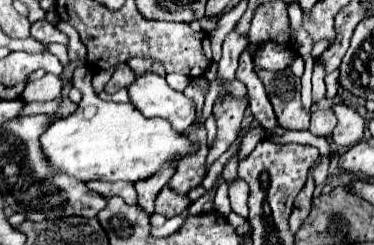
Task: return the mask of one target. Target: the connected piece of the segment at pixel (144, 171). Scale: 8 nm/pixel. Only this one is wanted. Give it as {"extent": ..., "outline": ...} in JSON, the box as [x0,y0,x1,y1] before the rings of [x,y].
{"extent":[40,66,194,184],"outline":[[[88,66],[76,68],[72,84],[84,94],[84,100],[72,116],[54,122],[40,136],[40,148],[50,170],[66,172],[82,182],[124,180],[134,184],[138,178],[148,178],[154,174],[154,170],[158,170],[168,158],[180,160],[188,152],[194,152],[194,144],[180,132],[172,130],[166,120],[144,118],[130,104],[104,102],[94,94],[90,82],[92,70]]]}

